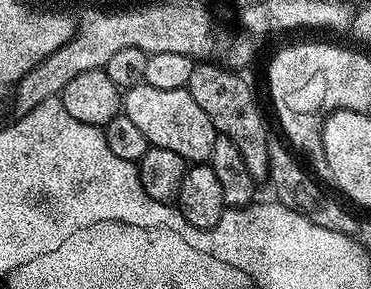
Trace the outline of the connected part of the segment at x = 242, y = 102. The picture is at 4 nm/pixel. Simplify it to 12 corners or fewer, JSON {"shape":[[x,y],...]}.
{"shape":[[199,63],[188,87],[248,174],[269,177],[266,120],[249,82]]}

